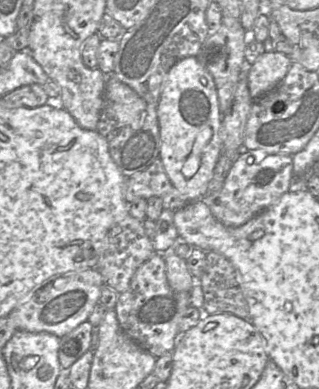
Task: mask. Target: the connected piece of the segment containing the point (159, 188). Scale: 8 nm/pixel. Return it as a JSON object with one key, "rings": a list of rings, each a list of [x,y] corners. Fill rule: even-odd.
{"rings":[[[161,159],[155,160],[146,170],[127,178],[124,197],[129,203],[137,198],[160,197],[163,208],[178,211],[187,205],[186,198],[170,181]]]}

